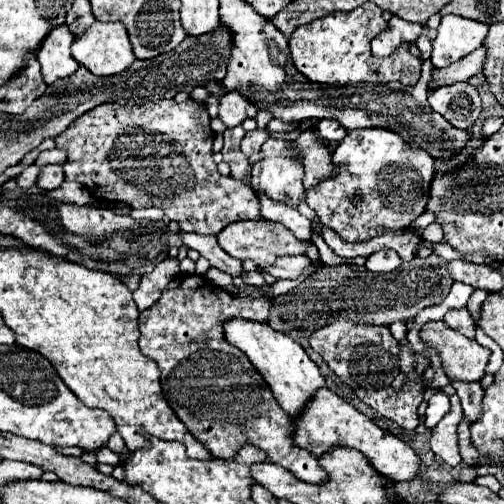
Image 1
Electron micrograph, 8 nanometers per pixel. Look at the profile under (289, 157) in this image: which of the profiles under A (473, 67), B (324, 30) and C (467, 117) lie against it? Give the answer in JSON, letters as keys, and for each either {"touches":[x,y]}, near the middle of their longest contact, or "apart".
{"A":"apart","B":"apart","C":"apart"}

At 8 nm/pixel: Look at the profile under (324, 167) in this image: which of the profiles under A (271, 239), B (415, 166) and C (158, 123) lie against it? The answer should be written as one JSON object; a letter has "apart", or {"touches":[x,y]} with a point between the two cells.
{"A":"apart","B":{"touches":[332,174]},"C":"apart"}

